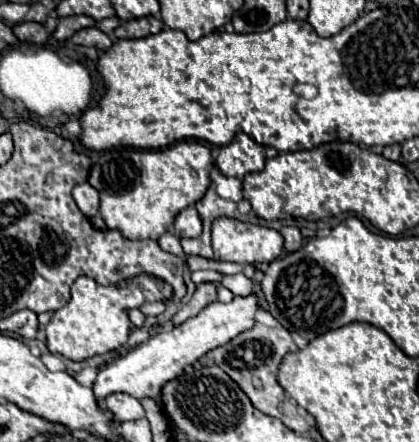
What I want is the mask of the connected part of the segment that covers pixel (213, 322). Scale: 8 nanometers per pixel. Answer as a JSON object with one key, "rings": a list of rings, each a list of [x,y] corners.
{"rings":[[[256,294],[248,296],[234,296],[232,302],[212,302],[208,304],[198,316],[192,320],[186,320],[184,324],[176,326],[170,332],[154,334],[146,344],[136,346],[126,356],[120,356],[112,364],[106,364],[100,368],[94,394],[98,402],[102,402],[112,392],[126,392],[136,398],[158,398],[162,386],[174,378],[178,378],[188,364],[194,364],[198,358],[202,358],[206,352],[230,342],[244,330],[250,330],[254,326],[254,316],[260,310],[260,300]]]}

